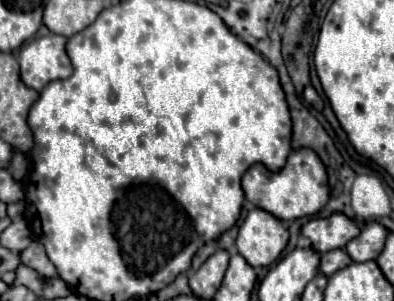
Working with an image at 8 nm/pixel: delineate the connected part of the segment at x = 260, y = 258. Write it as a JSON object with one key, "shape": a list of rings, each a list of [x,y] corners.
{"shape":[[[253,208],[241,224],[235,244],[239,254],[253,268],[261,268],[273,264],[281,256],[287,240],[289,232],[279,218],[267,210]]]}

